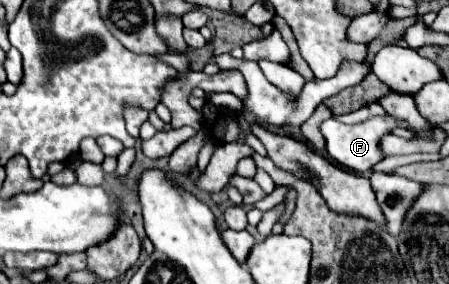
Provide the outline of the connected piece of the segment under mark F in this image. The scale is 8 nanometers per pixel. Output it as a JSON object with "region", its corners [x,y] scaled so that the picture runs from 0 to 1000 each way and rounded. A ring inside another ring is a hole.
{"region":[[[855,405],[855,412],[824,412],[815,419],[811,433],[793,433],[793,440],[766,440],[757,426],[748,426],[744,412],[726,419],[717,440],[713,440],[713,468],[726,496],[726,532],[735,546],[739,567],[748,567],[753,581],[771,588],[771,595],[784,595],[793,609],[815,609],[824,602],[837,574],[846,574],[855,560],[855,539],[846,532],[846,489],[855,475],[869,475],[873,454],[882,447],[895,447],[895,454],[909,454],[927,475],[944,475],[953,482],[958,461],[922,461],[909,433],[900,433],[895,419],[886,412],[873,412],[873,405]]]}

